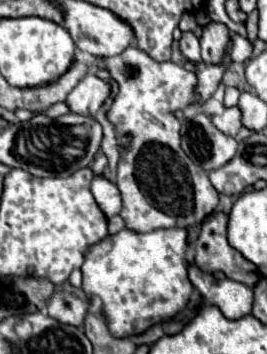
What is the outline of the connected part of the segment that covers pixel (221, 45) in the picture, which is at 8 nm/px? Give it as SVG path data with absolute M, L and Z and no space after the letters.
M210 21L208 25L204 25L202 37L200 37L202 61L204 63L220 63L226 53L228 41L230 41L230 29L224 23Z

